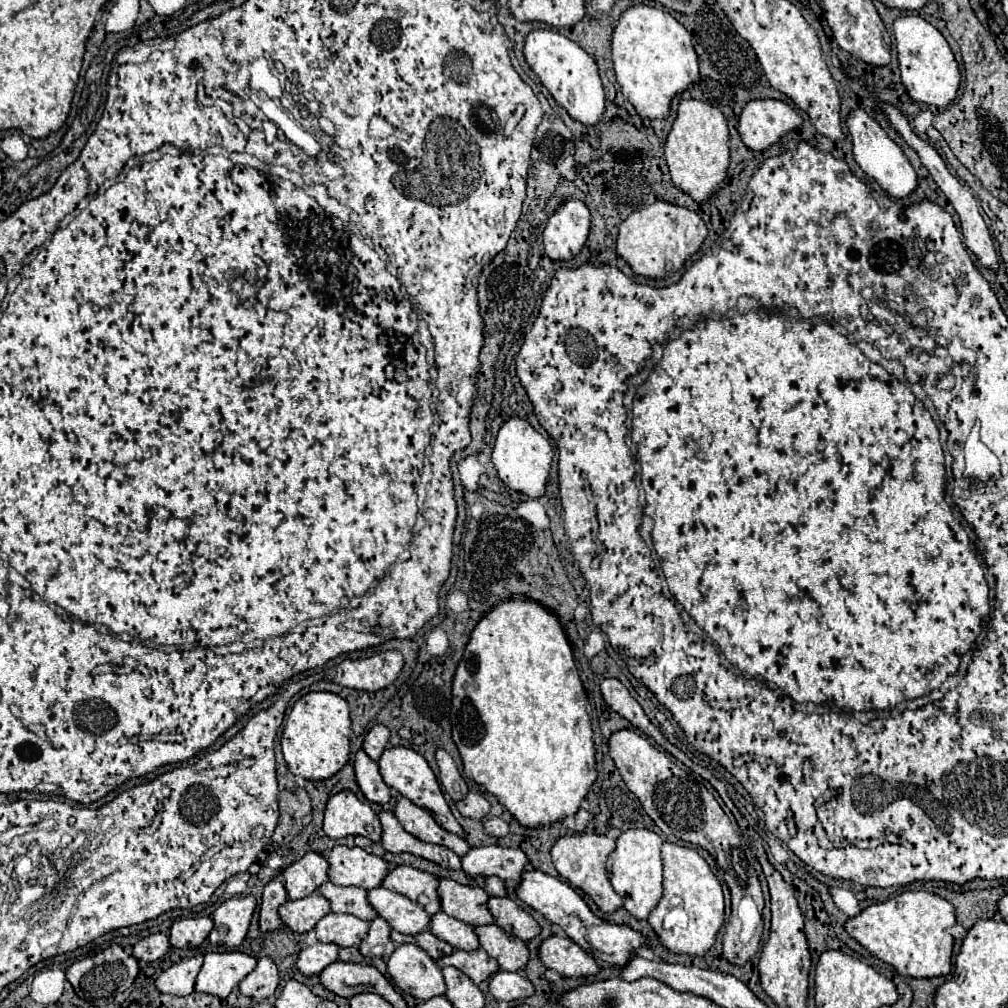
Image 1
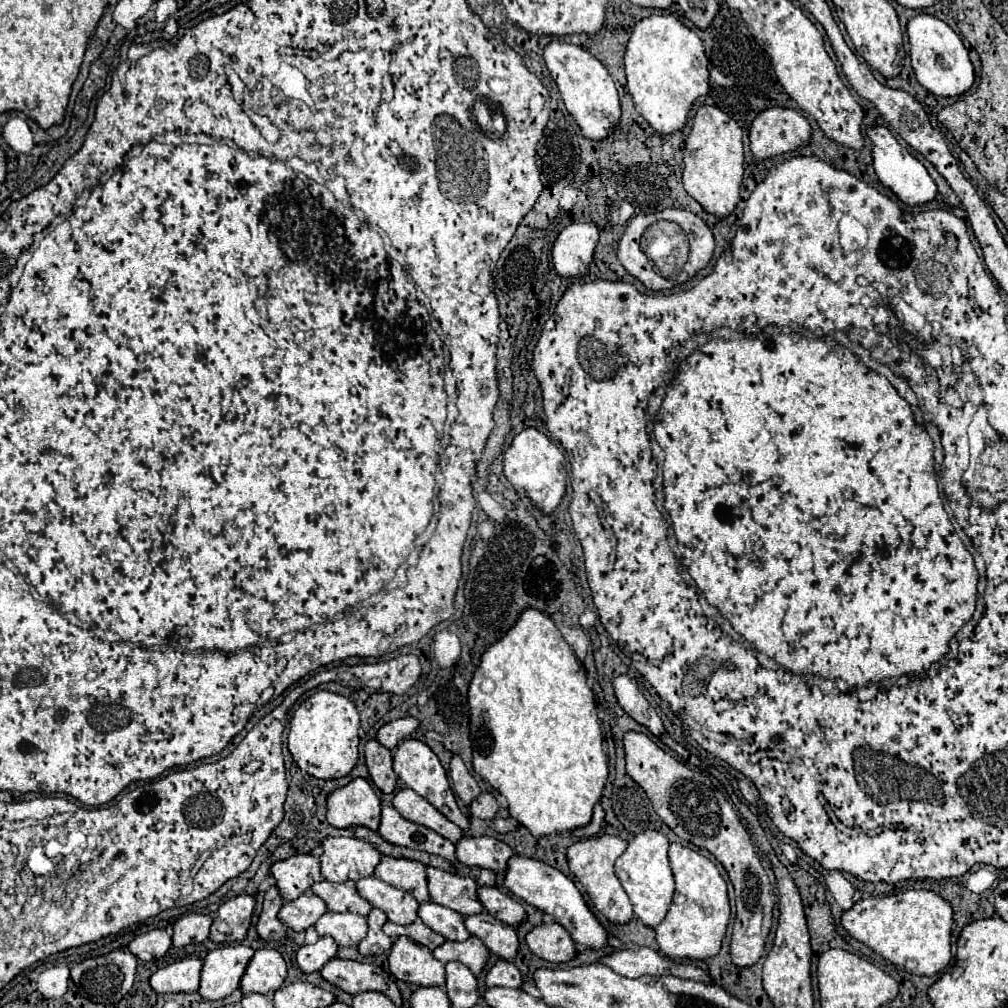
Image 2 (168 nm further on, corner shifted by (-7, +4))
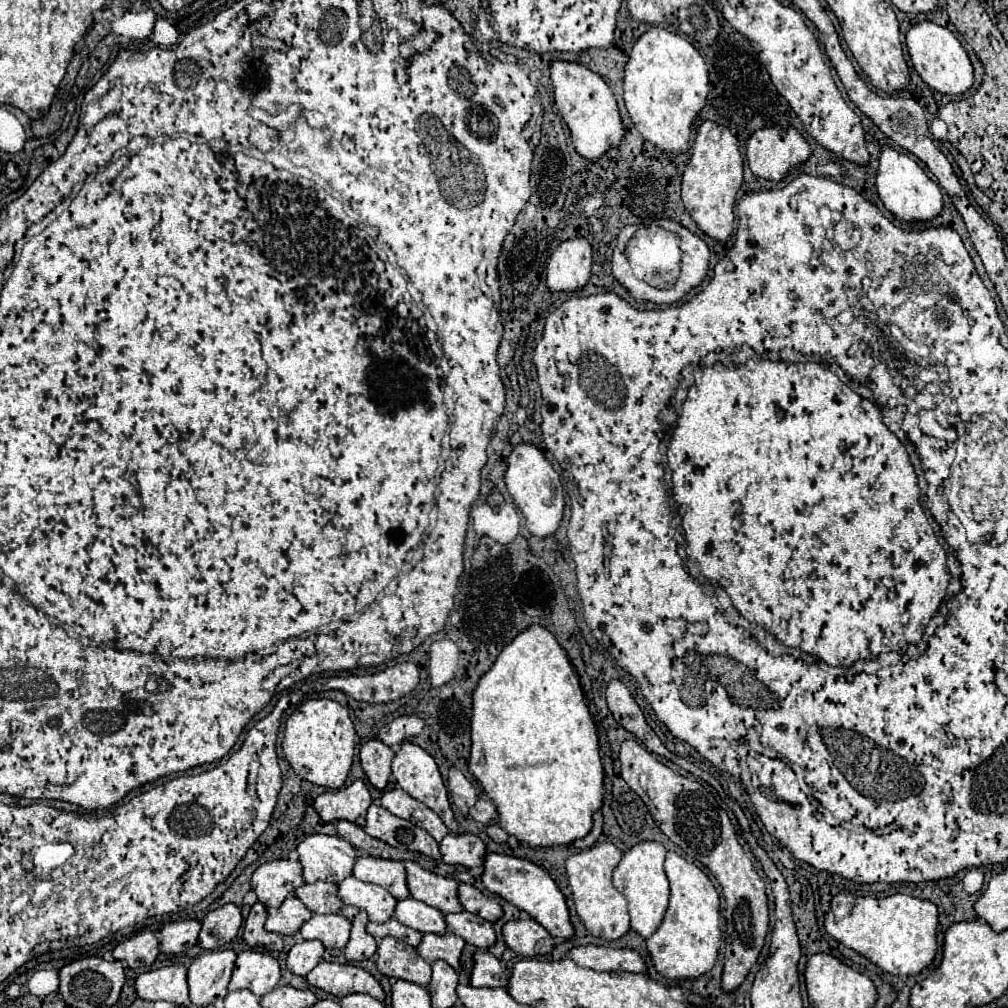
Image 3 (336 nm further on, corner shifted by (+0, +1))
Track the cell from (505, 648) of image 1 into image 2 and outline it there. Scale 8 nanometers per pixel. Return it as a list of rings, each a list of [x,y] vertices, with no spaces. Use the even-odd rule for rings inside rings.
[[[525,608],[513,628],[487,648],[473,672],[467,702],[473,768],[507,798],[509,814],[537,838],[585,826],[607,782],[608,762],[603,751],[596,702],[587,686],[583,666],[547,614]]]

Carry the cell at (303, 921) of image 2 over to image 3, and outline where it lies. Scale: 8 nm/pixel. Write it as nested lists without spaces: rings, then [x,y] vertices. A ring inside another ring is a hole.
[[[288,895],[278,909],[270,911],[264,927],[272,933],[294,935],[310,917],[312,913],[302,905],[302,901],[296,895]]]

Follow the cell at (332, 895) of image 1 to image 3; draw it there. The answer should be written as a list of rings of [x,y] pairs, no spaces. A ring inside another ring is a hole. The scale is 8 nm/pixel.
[[[316,881],[310,885],[302,885],[294,891],[294,895],[312,911],[312,913],[340,913],[342,901],[336,895],[336,885],[328,881]]]

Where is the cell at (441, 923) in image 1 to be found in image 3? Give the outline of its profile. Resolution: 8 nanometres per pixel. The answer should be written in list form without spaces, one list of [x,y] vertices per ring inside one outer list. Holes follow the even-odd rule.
[[[412,897],[396,903],[394,917],[400,923],[404,923],[406,927],[412,927],[420,933],[438,933],[438,935],[446,933],[444,915],[438,909],[434,909],[422,901],[416,901]]]

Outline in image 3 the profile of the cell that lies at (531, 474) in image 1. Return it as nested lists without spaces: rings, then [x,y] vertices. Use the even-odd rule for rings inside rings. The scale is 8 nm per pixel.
[[[518,445],[510,459],[508,459],[508,469],[504,475],[508,493],[516,501],[518,509],[522,511],[526,519],[526,527],[534,537],[550,537],[556,533],[556,529],[562,523],[562,513],[564,513],[564,493],[562,485],[558,479],[558,473],[552,469],[552,465],[546,461],[542,451],[538,451],[534,445]]]

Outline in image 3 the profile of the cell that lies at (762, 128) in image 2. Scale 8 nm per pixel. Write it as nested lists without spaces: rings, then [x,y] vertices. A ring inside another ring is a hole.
[[[764,127],[748,139],[748,167],[756,177],[768,181],[784,181],[790,169],[808,161],[808,157],[810,145],[794,127]]]

